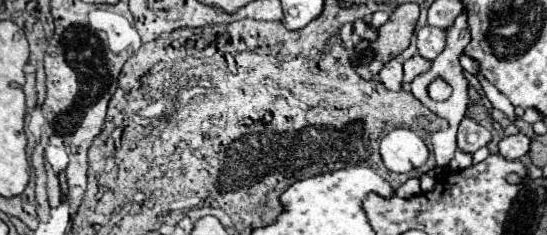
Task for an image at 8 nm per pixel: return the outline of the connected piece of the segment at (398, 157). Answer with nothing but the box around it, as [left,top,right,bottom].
[380,128,428,172]

